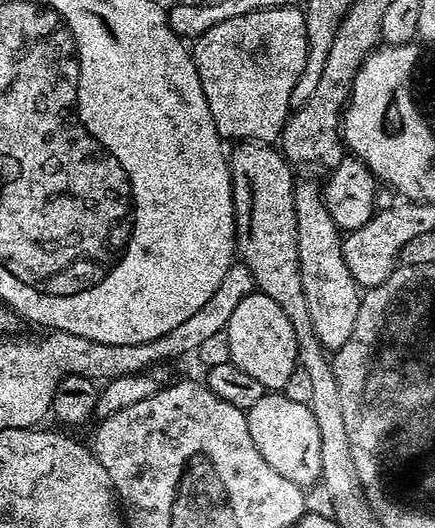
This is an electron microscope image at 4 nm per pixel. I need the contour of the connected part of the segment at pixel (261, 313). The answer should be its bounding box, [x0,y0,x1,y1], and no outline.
[226,292,299,391]

